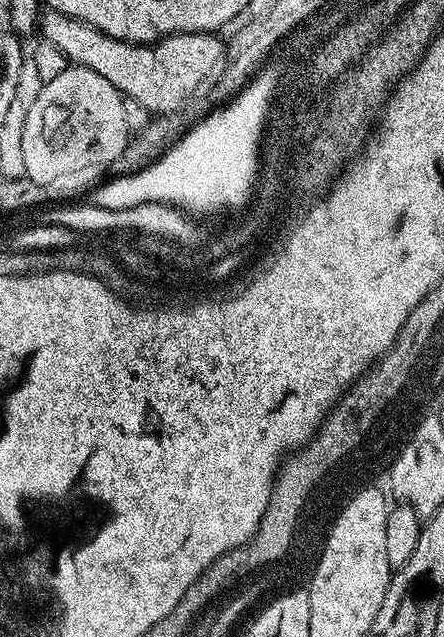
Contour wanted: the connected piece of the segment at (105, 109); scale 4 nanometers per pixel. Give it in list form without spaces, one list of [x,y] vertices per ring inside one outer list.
[[[67,65],[56,77],[45,80],[42,85],[42,91],[30,102],[29,109],[26,110],[26,116],[22,121],[22,135],[19,137],[20,153],[24,155],[24,169],[26,176],[32,181],[51,180],[52,177],[66,171],[66,167],[74,167],[74,163],[82,163],[82,159],[98,159],[98,155],[117,155],[121,151],[122,144],[125,143],[125,127],[127,125],[127,110],[123,107],[123,98],[118,90],[105,80],[100,73],[94,72],[90,68],[77,65]]]

